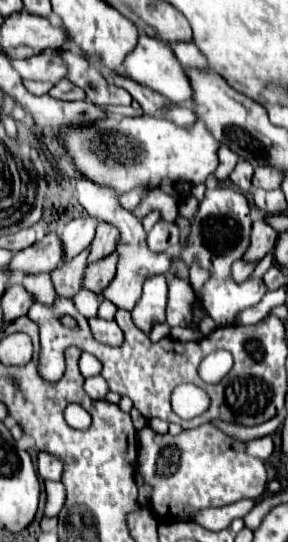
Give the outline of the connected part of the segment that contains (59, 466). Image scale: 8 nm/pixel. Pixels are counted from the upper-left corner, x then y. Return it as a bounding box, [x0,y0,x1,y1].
[38,451,64,481]

